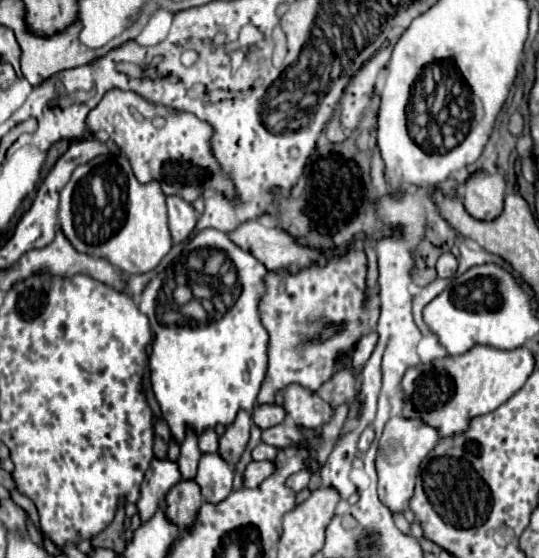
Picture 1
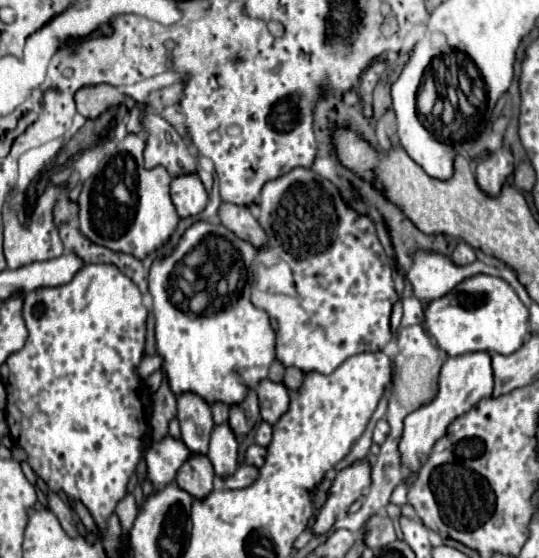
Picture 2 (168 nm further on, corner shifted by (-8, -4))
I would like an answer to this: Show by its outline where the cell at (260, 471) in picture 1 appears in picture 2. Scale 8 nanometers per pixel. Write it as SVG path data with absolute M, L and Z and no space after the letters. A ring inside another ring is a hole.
M240 465L236 475L232 475L232 479L224 479L224 487L226 489L246 489L250 487L260 475L260 469L258 467L252 467L252 465Z

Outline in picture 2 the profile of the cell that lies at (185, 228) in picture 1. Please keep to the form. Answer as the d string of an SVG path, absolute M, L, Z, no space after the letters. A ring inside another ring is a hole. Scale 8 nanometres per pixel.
M180 175L180 179L172 179L170 197L180 219L202 213L208 201L208 195L198 175Z

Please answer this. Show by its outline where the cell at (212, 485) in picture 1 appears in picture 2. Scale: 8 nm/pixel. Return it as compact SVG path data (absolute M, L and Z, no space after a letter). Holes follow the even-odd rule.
M228 425L214 427L212 437L210 437L208 459L214 467L214 473L220 479L226 479L236 473L236 469L238 469L238 441L232 435Z

